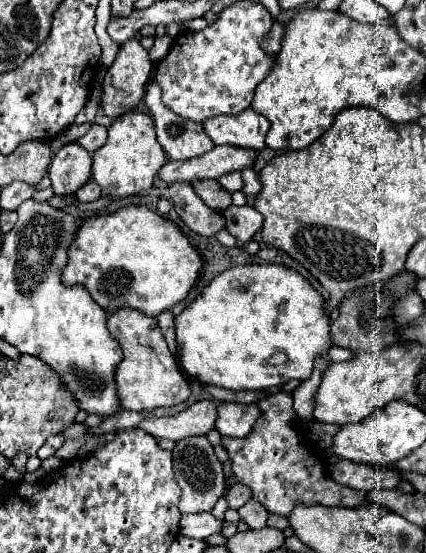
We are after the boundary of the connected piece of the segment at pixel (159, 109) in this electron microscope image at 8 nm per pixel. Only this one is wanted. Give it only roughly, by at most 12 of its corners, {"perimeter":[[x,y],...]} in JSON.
{"perimeter":[[148,85],[144,101],[158,143],[170,161],[192,159],[214,147],[202,123],[162,105]]}

